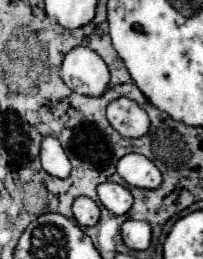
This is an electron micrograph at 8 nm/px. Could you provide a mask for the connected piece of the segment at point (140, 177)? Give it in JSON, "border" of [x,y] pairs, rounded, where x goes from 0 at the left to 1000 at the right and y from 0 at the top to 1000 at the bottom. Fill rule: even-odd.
{"border":[[[645,591],[576,629],[576,668],[655,722],[773,730],[803,707],[793,660],[704,598]]]}

